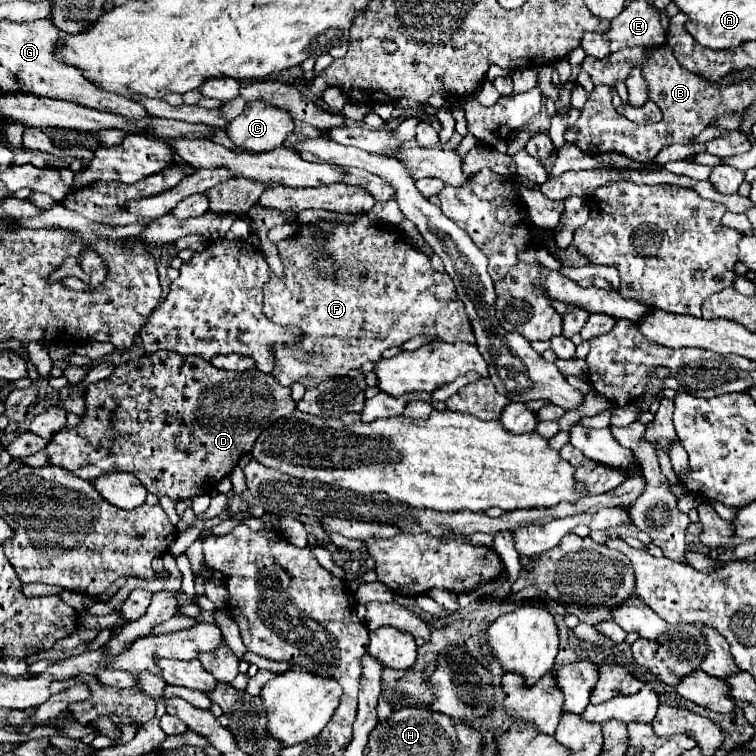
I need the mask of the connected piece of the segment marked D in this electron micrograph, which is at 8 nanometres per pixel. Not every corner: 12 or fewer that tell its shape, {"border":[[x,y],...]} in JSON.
{"border":[[158,351],[22,465],[210,493],[290,387]]}

